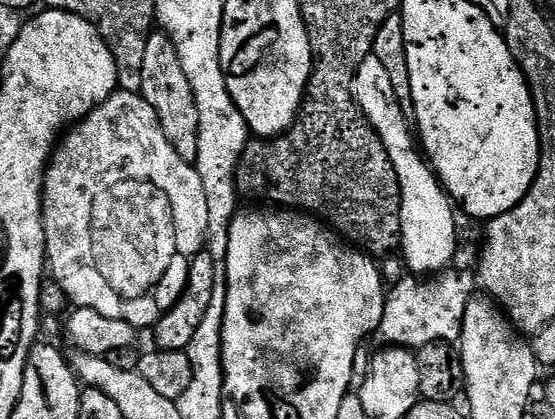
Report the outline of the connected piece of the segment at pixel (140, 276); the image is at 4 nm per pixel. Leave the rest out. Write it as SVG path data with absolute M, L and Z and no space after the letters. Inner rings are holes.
M136 90L114 91L110 99L98 103L90 115L68 128L46 166L41 184L41 225L45 231L48 270L51 275L53 271L54 281L73 305L95 309L103 317L127 321L138 329L152 328L161 320L161 314L185 290L185 247L189 253L198 250L197 242L205 231L205 223L205 194L196 166L175 153L159 125L155 109ZM75 229L95 229L111 235L109 239L97 239L99 245L93 239L89 261L95 271L77 265L87 261L77 259L85 255L75 253Z

